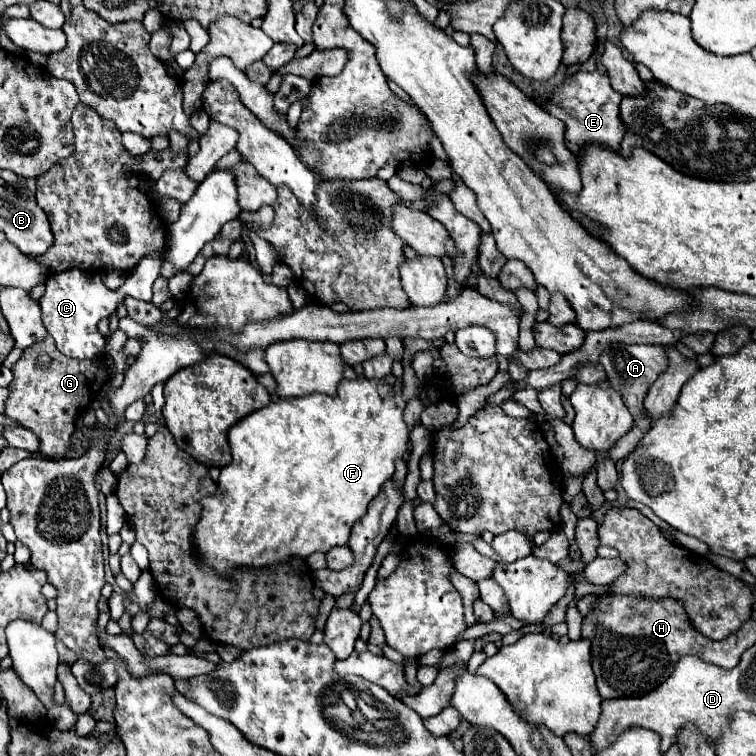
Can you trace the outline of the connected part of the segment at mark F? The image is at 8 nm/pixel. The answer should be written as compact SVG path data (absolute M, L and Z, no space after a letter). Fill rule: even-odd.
M392 373L386 379L368 379L366 375L358 375L356 379L342 379L338 383L336 397L332 395L320 395L312 393L306 397L294 397L294 399L278 399L268 403L266 407L258 409L256 413L246 415L228 431L228 443L232 451L232 463L222 467L220 479L218 479L218 491L212 497L206 497L202 501L202 517L200 523L196 523L194 529L194 549L208 565L212 565L218 573L230 575L236 567L268 567L278 561L288 561L292 555L308 557L316 551L328 553L336 545L346 545L350 539L350 529L356 521L360 521L368 509L368 503L380 493L382 485L392 479L394 465L398 459L404 457L404 453L410 449L410 429L404 419L404 379L394 377Z

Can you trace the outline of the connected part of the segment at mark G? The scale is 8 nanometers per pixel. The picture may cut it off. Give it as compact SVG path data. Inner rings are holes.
M46 335L40 343L34 343L24 351L24 355L12 365L14 381L8 385L8 403L4 415L18 421L22 427L30 429L38 439L40 447L36 455L44 457L64 457L68 451L68 437L74 433L74 423L78 415L100 395L102 387L110 381L110 369L106 357L102 359L68 359L56 351L52 337ZM40 353L48 353L52 363L48 369L36 367Z

